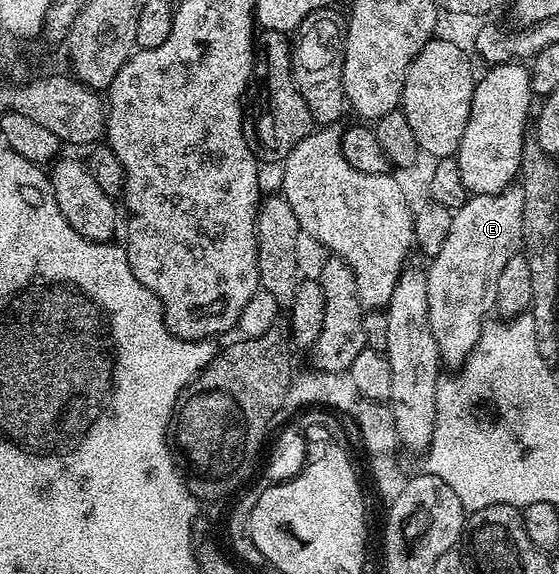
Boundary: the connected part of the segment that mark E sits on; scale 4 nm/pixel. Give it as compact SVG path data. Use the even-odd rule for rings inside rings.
M510 187L497 195L470 196L452 214L449 236L426 270L429 325L439 346L440 360L451 369L462 367L477 345L487 311L496 310L498 278L506 262L522 248L522 195L521 190Z

